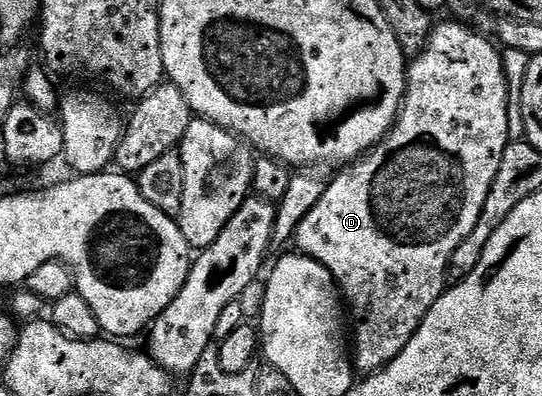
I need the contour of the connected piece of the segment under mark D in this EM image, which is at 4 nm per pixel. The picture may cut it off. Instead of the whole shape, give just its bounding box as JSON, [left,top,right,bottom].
[294,21,510,375]

